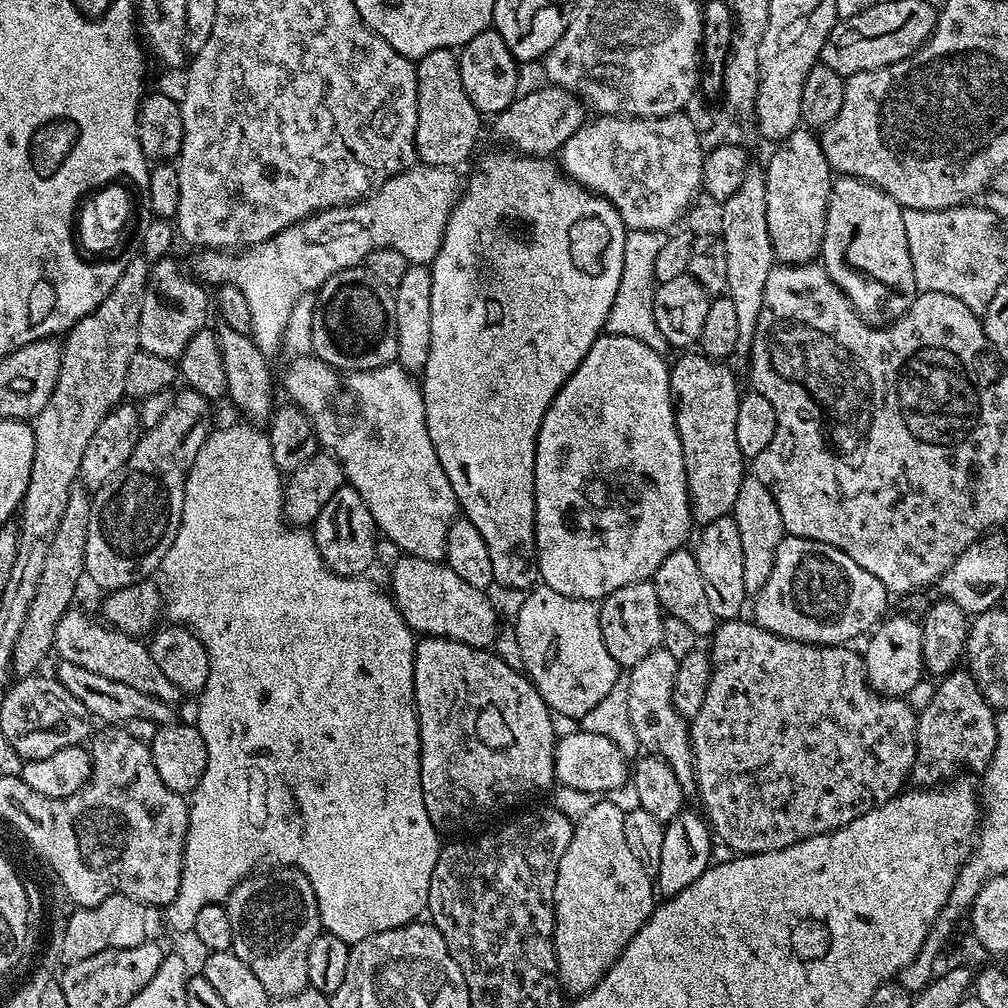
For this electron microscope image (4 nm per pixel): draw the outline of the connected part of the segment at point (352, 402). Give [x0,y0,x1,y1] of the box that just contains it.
[284,354,458,561]

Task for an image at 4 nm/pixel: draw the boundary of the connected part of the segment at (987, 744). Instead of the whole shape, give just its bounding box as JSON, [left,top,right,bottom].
[910,670,997,786]

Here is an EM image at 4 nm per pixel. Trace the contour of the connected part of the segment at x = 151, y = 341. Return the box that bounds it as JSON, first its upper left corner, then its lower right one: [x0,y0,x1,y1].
[138,254,210,362]

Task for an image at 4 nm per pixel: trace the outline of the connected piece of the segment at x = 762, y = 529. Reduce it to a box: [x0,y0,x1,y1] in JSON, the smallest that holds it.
[731,474,785,594]

